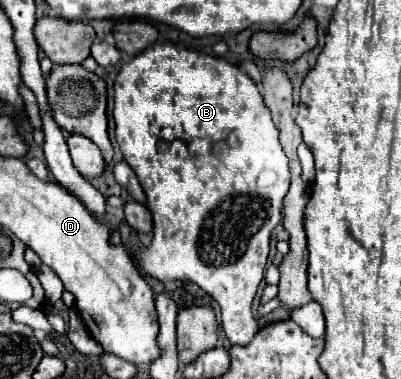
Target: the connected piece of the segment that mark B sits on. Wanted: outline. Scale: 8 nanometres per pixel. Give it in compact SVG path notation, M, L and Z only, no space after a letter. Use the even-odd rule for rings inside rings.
M156 42L154 46L146 48L142 54L130 58L118 72L118 78L114 82L114 92L116 92L116 96L114 96L116 140L120 144L124 160L136 172L136 176L142 184L142 190L148 194L148 204L150 204L150 210L154 214L154 240L152 240L152 244L143 248L126 246L129 249L128 252L136 258L136 262L144 274L148 274L160 282L184 278L184 280L192 280L194 284L198 284L204 292L208 292L220 304L222 328L224 328L228 340L232 344L242 344L242 346L248 344L258 332L258 324L252 316L252 298L254 298L256 288L258 288L262 274L264 274L272 230L282 222L282 200L284 200L288 186L290 186L288 158L282 150L280 132L278 132L278 126L272 122L270 108L264 104L264 98L262 98L256 82L248 74L244 74L236 64L230 64L228 60L218 58L218 56L208 56L204 52L178 48L170 42L166 42L166 44Z

